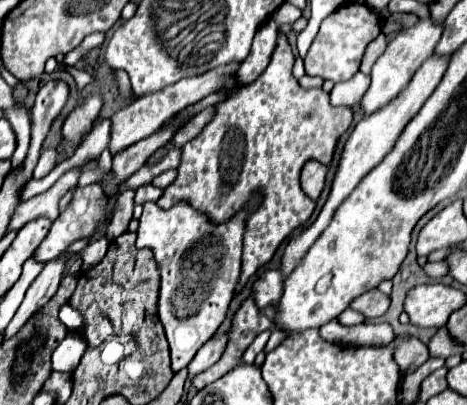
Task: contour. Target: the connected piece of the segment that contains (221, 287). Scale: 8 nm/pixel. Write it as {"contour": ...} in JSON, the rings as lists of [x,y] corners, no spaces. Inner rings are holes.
{"contour":[[[256,191],[250,197],[250,201],[244,203],[242,209],[238,209],[226,223],[214,223],[206,213],[194,209],[188,201],[178,201],[170,209],[162,209],[154,201],[144,203],[136,245],[152,247],[160,269],[162,283],[160,283],[160,297],[158,297],[158,317],[166,329],[174,373],[178,373],[182,367],[186,367],[192,361],[196,351],[216,333],[216,329],[224,321],[228,303],[238,287],[240,273],[242,273],[242,239],[246,231],[246,221],[260,207],[262,199],[264,199],[262,191]]]}

